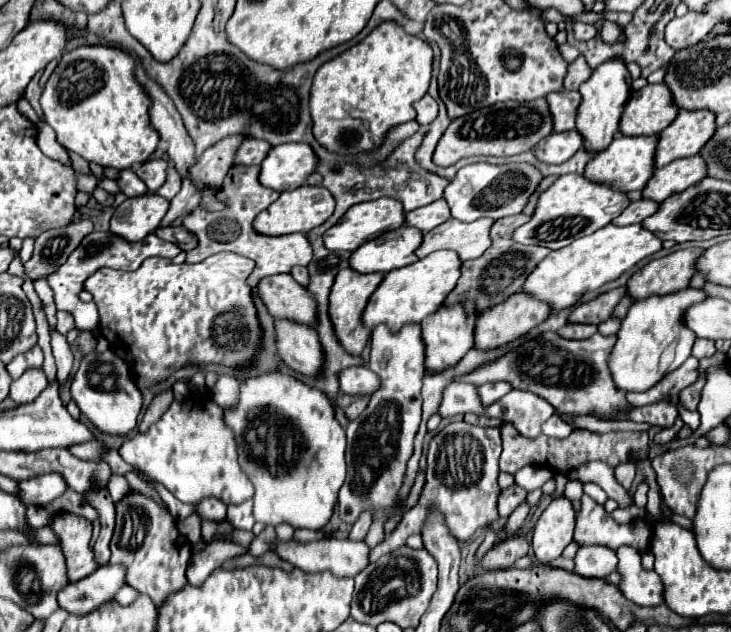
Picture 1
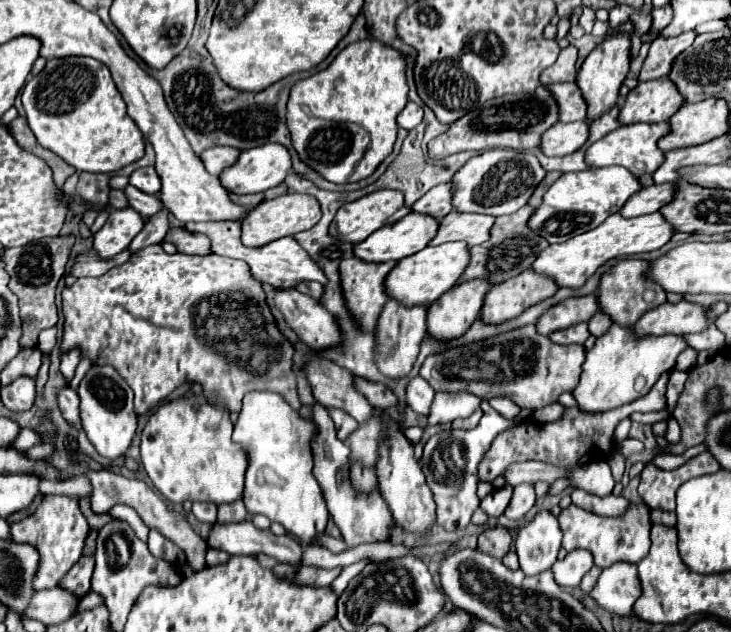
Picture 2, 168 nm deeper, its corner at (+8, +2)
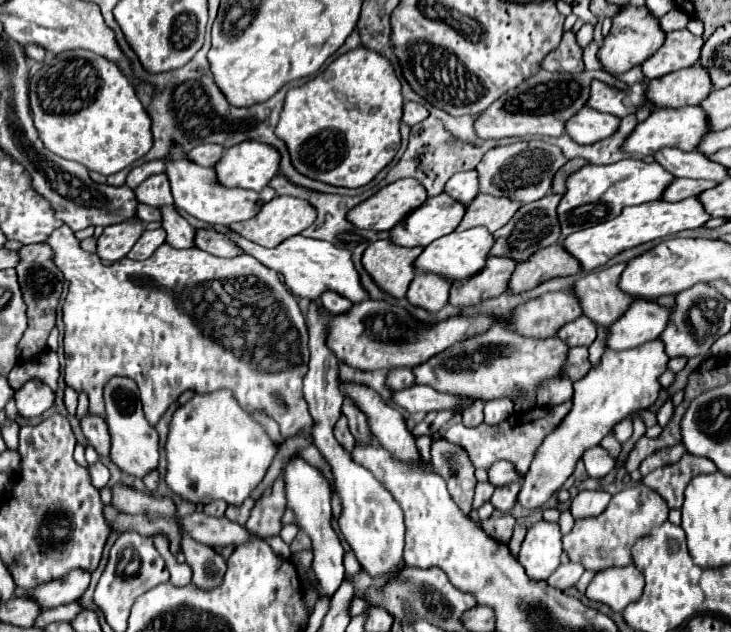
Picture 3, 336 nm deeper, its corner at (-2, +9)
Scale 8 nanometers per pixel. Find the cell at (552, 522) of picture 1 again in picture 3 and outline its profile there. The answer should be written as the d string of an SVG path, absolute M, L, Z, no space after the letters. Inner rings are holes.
M540 520L522 542L518 562L526 568L526 574L534 580L546 580L558 566L562 556L562 532L558 522Z

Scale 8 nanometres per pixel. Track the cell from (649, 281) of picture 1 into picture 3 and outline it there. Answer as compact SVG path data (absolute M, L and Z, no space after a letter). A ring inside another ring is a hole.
M620 262L600 272L590 272L574 284L584 314L598 326L614 324L614 320L618 320L618 316L634 302L634 296L626 296L626 292L618 288L624 268L626 264Z

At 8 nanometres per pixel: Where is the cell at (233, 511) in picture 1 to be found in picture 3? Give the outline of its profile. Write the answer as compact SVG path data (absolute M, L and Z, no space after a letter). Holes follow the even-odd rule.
M246 498L242 506L228 506L226 516L228 516L230 520L238 522L238 524L246 524L246 520L248 520L248 516L250 516L250 510L252 510L252 506L254 506L254 500L252 500L252 498Z

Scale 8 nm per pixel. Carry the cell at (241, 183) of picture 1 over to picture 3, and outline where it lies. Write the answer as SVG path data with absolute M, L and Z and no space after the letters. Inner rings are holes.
M212 226L214 230L230 236L234 240L234 244L238 244L238 248L242 248L246 254L252 254L256 260L260 260L266 268L272 268L274 272L284 276L286 286L292 290L292 294L308 298L308 300L316 300L324 290L334 290L342 296L346 296L350 302L362 302L368 298L368 294L364 292L364 288L360 286L360 278L358 272L354 270L354 264L350 260L350 252L336 248L330 242L324 240L314 240L314 238L302 238L300 234L290 236L288 240L284 240L282 244L278 244L278 248L262 248L258 244L250 244L250 240L234 236L234 232L230 232L228 226Z

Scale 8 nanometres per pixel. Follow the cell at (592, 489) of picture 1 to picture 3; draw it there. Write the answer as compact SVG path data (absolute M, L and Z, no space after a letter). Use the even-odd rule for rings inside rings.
M582 490L572 498L572 516L574 518L586 518L586 516L598 516L606 510L608 502L612 500L612 494L604 490Z

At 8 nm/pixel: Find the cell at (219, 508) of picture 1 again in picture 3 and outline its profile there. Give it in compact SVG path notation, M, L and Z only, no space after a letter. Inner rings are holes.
M214 500L210 504L204 506L204 514L206 516L224 516L224 510L226 510L226 502L224 500Z

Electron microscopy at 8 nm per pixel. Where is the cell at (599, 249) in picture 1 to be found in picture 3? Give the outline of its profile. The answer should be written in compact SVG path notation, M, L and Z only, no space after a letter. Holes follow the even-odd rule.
M686 198L686 200L680 200L680 202L652 200L652 202L640 204L640 206L628 206L628 208L622 210L620 216L616 216L612 220L606 220L606 222L596 224L592 228L570 234L562 242L562 248L566 252L570 252L582 264L584 272L590 272L590 270L594 270L598 266L604 266L612 256L616 256L622 250L640 246L644 242L666 238L666 236L682 232L682 230L700 228L708 218L710 216L704 212L702 204L696 198Z

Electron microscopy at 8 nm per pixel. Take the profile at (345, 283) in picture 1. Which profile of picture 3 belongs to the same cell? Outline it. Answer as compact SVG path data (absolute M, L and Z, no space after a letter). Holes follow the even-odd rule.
M384 238L372 242L364 250L362 264L380 290L400 300L404 298L410 280L416 276L414 260L420 252L422 248L402 248Z

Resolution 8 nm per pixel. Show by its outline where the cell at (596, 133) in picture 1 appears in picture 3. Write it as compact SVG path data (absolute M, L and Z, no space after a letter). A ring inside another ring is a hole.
M628 4L614 16L612 28L604 38L602 48L598 50L598 60L608 74L620 76L630 68L642 64L644 60L648 60L662 46L662 42L664 42L664 32L660 30L658 20L648 12L648 8L638 8Z

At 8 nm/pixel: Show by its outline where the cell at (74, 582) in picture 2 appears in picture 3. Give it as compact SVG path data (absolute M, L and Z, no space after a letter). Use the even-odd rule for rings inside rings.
M74 568L74 572L58 580L52 580L48 584L42 584L34 592L26 594L24 590L16 588L16 596L30 596L46 610L78 600L86 592L88 584L90 584L90 572L82 572L82 568Z

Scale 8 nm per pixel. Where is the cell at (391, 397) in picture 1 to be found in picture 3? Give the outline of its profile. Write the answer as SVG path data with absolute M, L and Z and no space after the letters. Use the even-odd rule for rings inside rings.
M416 274L416 278L410 282L406 298L410 304L424 308L430 314L436 314L438 310L442 310L442 306L448 304L448 290L450 282L442 276Z

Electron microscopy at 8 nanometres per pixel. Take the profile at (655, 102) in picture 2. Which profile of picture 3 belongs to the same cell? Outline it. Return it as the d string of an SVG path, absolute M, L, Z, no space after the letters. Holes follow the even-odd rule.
M694 64L668 76L660 76L648 82L646 98L652 108L684 108L698 106L712 92L712 82L702 66Z

